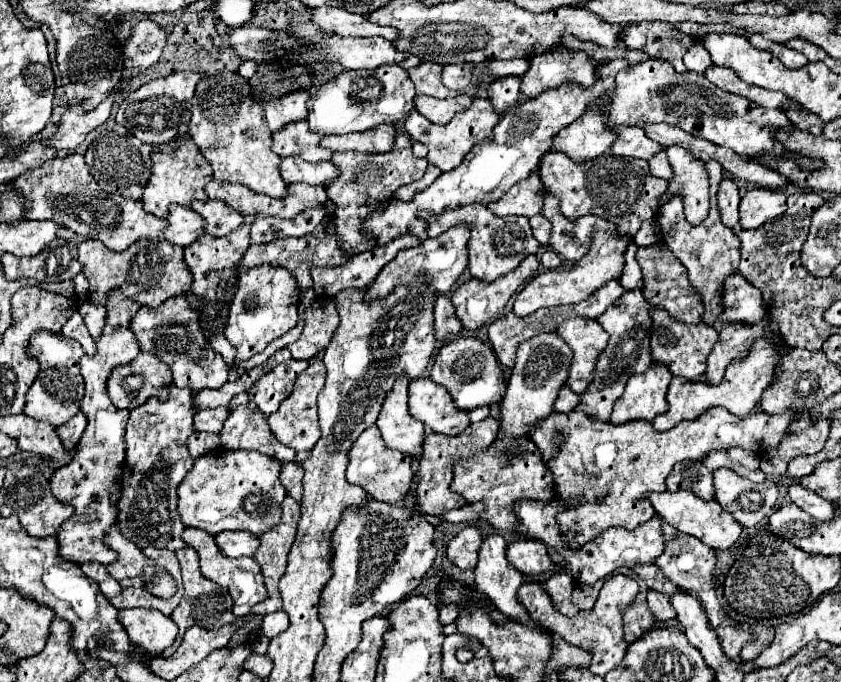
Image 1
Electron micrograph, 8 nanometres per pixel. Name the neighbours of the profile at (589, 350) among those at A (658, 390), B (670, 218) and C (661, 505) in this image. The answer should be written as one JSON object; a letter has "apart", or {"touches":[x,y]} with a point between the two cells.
{"A":"apart","B":"apart","C":"apart"}

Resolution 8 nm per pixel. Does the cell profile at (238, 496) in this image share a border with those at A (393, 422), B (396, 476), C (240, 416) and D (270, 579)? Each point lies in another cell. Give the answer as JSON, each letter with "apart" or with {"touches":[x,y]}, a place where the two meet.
{"A":"apart","B":"apart","C":{"touches":[251,451]},"D":{"touches":[279,519]}}

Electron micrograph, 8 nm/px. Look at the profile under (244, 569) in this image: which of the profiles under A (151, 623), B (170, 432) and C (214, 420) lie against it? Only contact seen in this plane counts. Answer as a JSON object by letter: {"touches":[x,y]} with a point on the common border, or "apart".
{"A":"apart","B":{"touches":[182,538]},"C":"apart"}

